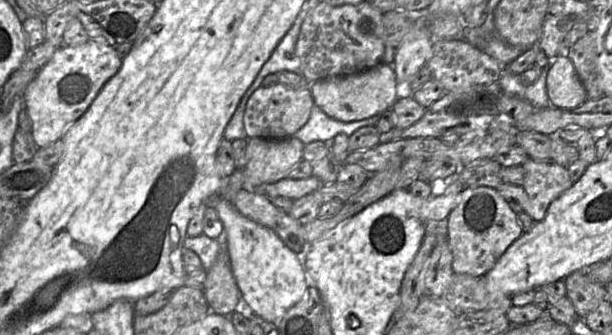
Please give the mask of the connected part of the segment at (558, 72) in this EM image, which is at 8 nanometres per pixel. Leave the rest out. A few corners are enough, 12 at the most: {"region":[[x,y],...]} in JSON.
{"region":[[567,56],[550,68],[546,88],[558,109],[574,109],[588,100]]}

